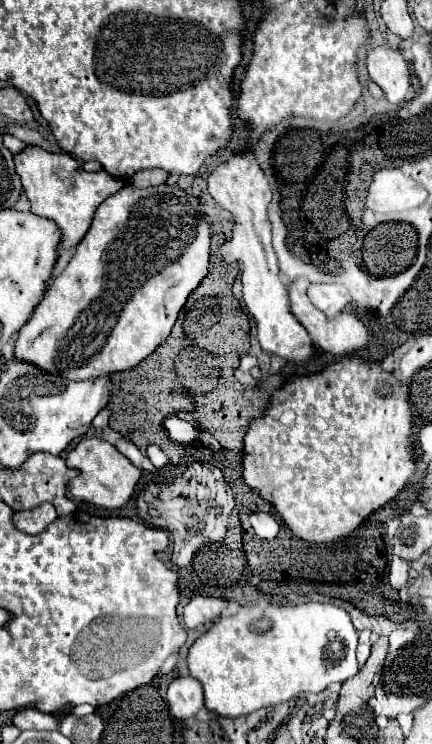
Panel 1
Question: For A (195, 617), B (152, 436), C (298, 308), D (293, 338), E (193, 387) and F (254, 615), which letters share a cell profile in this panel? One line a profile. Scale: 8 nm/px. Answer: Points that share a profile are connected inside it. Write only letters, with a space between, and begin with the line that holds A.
A
B E
C
D
F

